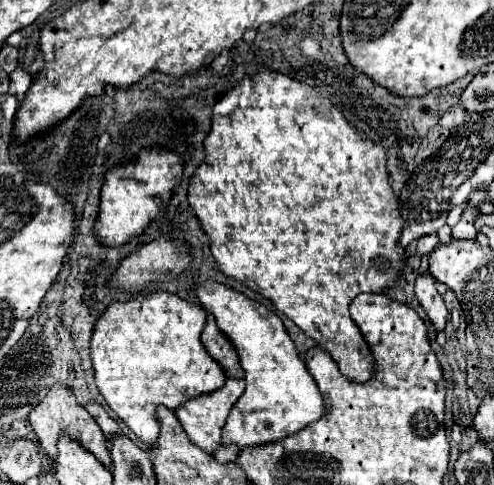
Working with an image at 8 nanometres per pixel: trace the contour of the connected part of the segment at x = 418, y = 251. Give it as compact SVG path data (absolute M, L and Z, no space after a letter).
M431 233L431 235L425 235L425 237L421 237L421 239L417 241L417 247L415 247L415 251L413 251L413 253L407 253L405 257L407 257L407 259L409 259L409 257L413 257L413 255L417 255L417 257L423 257L425 253L433 251L437 245L439 245L439 239L437 239L437 235L435 235L435 233Z

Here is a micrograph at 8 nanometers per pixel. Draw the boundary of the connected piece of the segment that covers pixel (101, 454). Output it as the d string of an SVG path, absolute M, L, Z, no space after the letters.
M53 383L49 387L47 397L37 403L37 407L31 409L29 413L29 423L33 425L41 447L45 449L45 453L53 459L57 455L57 431L59 429L67 429L75 439L81 441L81 445L85 449L89 449L105 467L111 465L111 457L109 457L109 449L107 449L107 439L103 435L103 431L99 429L99 425L95 423L95 419L87 413L87 409L83 405L79 405L73 397L73 393L69 389L65 389L65 383Z

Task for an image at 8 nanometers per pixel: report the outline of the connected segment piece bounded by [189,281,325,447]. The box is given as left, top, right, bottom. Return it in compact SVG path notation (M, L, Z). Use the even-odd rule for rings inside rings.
M217 281L195 285L189 289L189 295L197 297L199 305L215 317L217 327L233 343L245 371L245 393L237 399L223 425L223 443L247 447L277 441L305 429L325 413L319 387L307 373L303 359L297 355L291 337L275 313Z

